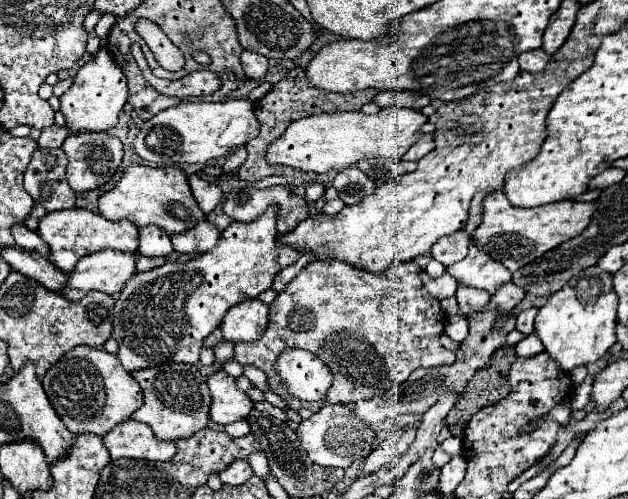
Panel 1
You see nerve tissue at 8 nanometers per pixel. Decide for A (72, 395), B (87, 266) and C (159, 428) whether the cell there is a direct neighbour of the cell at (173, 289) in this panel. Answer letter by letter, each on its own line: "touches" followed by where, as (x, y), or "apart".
A: touches (121, 364)
B: touches (126, 282)
C: touches (163, 363)

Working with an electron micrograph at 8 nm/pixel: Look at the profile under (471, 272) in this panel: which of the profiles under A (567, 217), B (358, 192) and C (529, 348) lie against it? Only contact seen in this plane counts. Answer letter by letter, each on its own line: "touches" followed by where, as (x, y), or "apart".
A: touches (491, 257)
B: apart
C: apart

